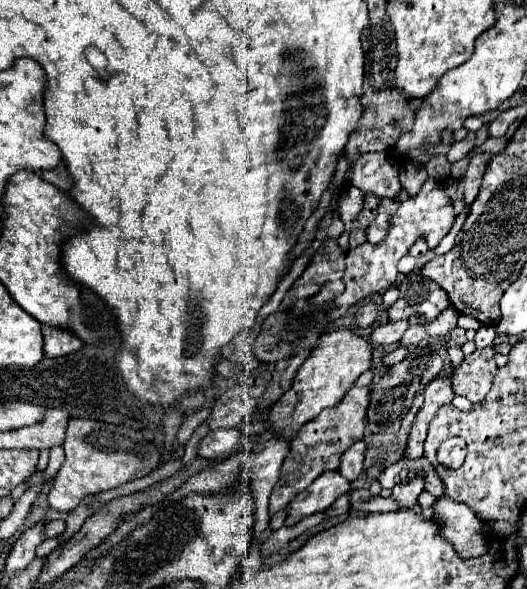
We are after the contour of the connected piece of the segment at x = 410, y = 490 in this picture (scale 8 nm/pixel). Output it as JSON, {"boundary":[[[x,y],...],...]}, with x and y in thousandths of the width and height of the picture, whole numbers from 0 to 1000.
{"boundary":[[[784,810],[772,820],[753,820],[746,827],[746,840],[742,844],[753,854],[761,854],[765,864],[780,864],[787,871],[799,871],[799,861],[791,854],[791,844],[795,844],[799,834],[803,834],[803,813],[799,810]]]}

